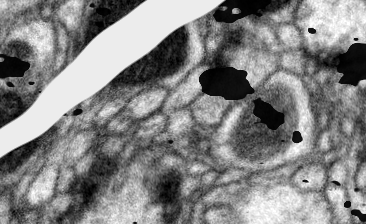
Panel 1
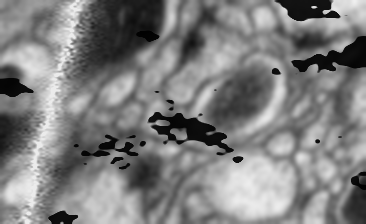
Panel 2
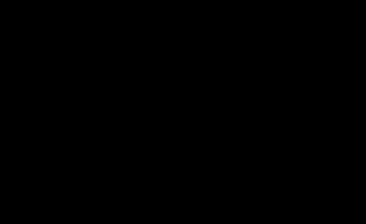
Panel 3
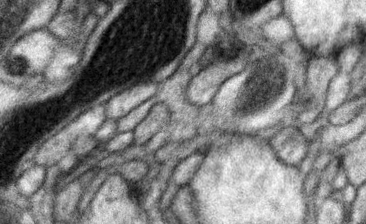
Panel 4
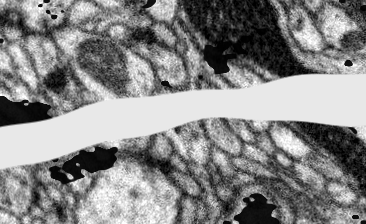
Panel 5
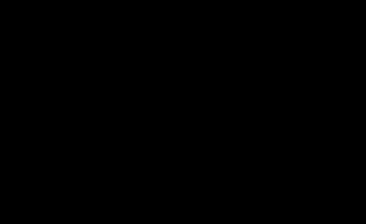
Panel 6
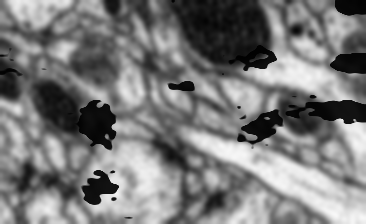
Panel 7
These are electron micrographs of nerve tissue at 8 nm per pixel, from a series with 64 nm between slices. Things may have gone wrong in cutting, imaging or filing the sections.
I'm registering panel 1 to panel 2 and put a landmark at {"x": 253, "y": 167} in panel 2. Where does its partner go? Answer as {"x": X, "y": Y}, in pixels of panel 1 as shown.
{"x": 280, "y": 195}

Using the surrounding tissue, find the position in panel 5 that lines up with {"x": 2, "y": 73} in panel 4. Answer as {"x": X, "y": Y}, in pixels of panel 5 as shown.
{"x": 365, "y": 48}

